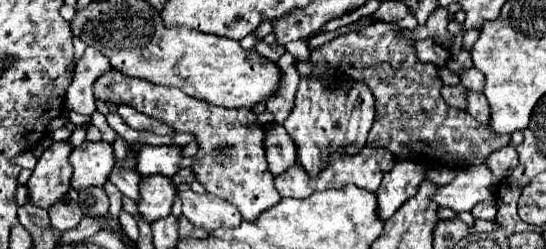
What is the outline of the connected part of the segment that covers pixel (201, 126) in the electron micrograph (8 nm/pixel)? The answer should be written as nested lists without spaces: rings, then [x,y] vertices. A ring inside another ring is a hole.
[[[108,70],[102,78],[98,78],[94,84],[94,96],[114,104],[126,102],[138,112],[162,120],[176,132],[194,132],[196,142],[200,144],[192,164],[196,178],[210,194],[234,204],[246,222],[254,222],[264,210],[270,210],[282,200],[274,188],[274,176],[270,174],[264,158],[264,132],[262,126],[258,126],[256,114],[252,110],[210,106],[208,102],[190,98],[174,86],[160,86],[144,78],[130,78],[118,70]]]

